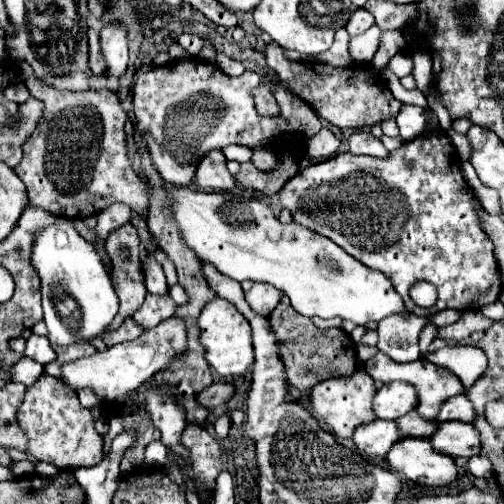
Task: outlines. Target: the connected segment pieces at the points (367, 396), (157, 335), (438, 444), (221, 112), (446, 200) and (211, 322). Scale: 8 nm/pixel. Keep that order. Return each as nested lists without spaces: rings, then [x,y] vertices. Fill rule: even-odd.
[[[360,365],[350,377],[336,377],[316,383],[308,395],[306,409],[318,419],[324,421],[324,425],[332,431],[332,435],[342,441],[352,435],[352,431],[368,421],[374,421],[376,415],[372,413],[372,397],[376,395],[374,379],[366,373],[366,369]]]
[[[166,319],[152,329],[146,329],[138,339],[118,343],[104,353],[94,353],[82,359],[66,361],[60,367],[60,381],[70,387],[74,393],[80,389],[92,389],[100,403],[116,401],[130,391],[136,391],[142,383],[146,383],[156,371],[166,369],[170,359],[186,349],[186,327],[180,319]]]
[[[438,421],[436,431],[428,437],[436,451],[450,457],[472,457],[480,451],[480,435],[470,423]]]
[[[200,59],[184,63],[170,61],[168,65],[152,65],[140,71],[134,81],[134,129],[132,137],[126,139],[128,149],[146,149],[160,177],[174,187],[184,187],[192,181],[196,163],[210,149],[224,149],[232,143],[256,149],[272,143],[276,137],[312,137],[322,129],[316,111],[280,84],[273,87],[273,93],[282,115],[260,117],[252,103],[252,89],[256,89],[260,81],[262,77],[254,71],[246,71],[240,77],[228,77],[216,65]],[[136,135],[140,137],[140,145],[136,145]]]
[[[442,131],[422,133],[392,151],[386,159],[340,153],[328,161],[308,165],[286,181],[278,199],[282,207],[292,213],[294,223],[332,239],[354,259],[382,271],[404,299],[406,309],[414,315],[426,317],[444,309],[460,313],[478,311],[494,303],[502,293],[502,277],[492,253],[492,243],[476,217],[474,193],[462,177],[458,153]],[[418,281],[428,281],[438,289],[438,301],[430,309],[422,309],[410,299],[410,287]]]
[[[220,297],[206,303],[206,307],[198,317],[198,327],[200,327],[200,343],[206,349],[206,359],[220,375],[224,377],[242,375],[254,363],[250,323],[232,303]]]

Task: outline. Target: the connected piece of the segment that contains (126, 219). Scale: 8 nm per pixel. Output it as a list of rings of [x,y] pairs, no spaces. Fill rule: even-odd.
[[[112,203],[110,207],[106,207],[106,209],[98,215],[94,247],[96,247],[98,255],[102,257],[102,263],[104,263],[104,267],[106,267],[108,273],[110,273],[110,259],[108,259],[106,249],[104,249],[104,241],[106,241],[106,237],[110,235],[110,231],[114,231],[114,229],[130,223],[130,217],[132,217],[132,209],[130,209],[126,203]]]

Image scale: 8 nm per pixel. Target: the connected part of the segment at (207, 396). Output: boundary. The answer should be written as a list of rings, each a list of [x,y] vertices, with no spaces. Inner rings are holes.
[[[212,383],[202,393],[198,393],[198,401],[204,407],[218,407],[218,405],[228,403],[232,399],[232,395],[234,395],[234,385],[230,385],[230,383]]]

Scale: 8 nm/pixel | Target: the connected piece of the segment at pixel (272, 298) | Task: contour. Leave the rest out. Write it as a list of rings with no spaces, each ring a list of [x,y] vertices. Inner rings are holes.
[[[254,283],[250,291],[246,291],[246,301],[248,305],[258,313],[268,317],[270,311],[278,305],[282,297],[282,291],[276,291],[276,287],[266,285],[266,283]]]

